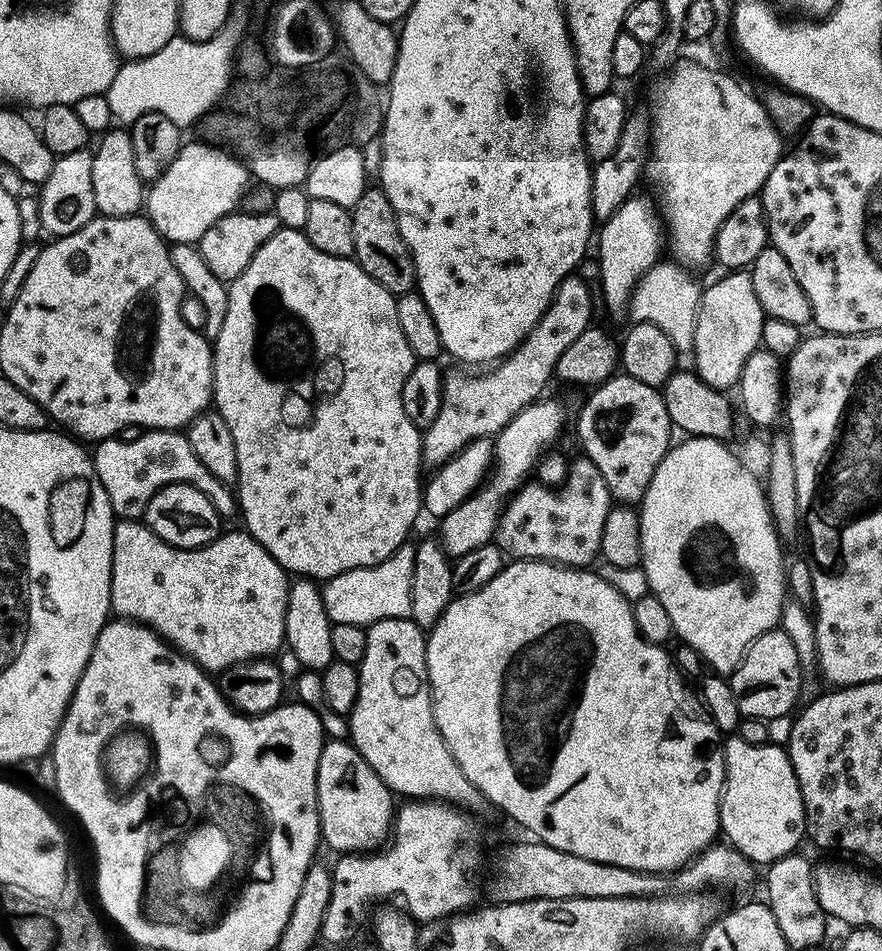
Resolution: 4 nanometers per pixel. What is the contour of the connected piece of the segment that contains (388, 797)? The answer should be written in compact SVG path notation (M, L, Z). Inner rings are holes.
M331 739L325 743L317 766L316 786L321 839L325 845L372 844L376 838L389 835L396 809L393 793L349 741Z

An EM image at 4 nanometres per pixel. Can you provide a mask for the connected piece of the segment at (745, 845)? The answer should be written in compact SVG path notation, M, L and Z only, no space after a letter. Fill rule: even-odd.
M732 740L723 745L724 791L720 793L720 826L727 843L757 866L793 855L806 836L804 803L787 751L776 744Z

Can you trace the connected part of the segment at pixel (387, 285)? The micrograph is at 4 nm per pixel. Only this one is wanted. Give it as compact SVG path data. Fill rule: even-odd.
M363 198L351 211L354 222L355 250L354 259L366 274L379 282L387 292L400 295L415 289L416 267L412 254L408 251L398 230L396 212L390 202L383 198L370 200Z

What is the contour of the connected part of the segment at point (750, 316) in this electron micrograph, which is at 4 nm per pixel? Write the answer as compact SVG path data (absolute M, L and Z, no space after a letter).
M728 270L723 275L721 280L701 291L690 351L690 356L696 359L696 376L707 382L739 381L747 359L761 347L766 319L762 302L758 302L758 293L754 290L751 271Z

